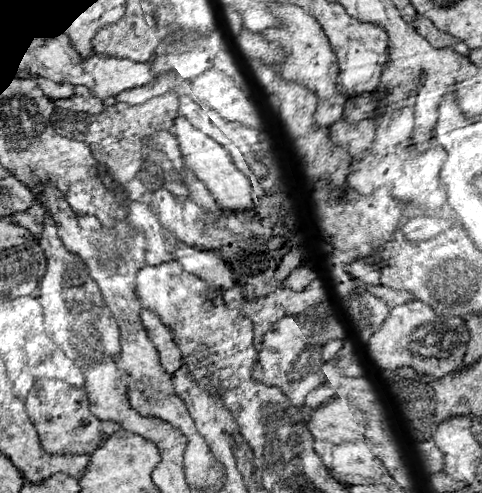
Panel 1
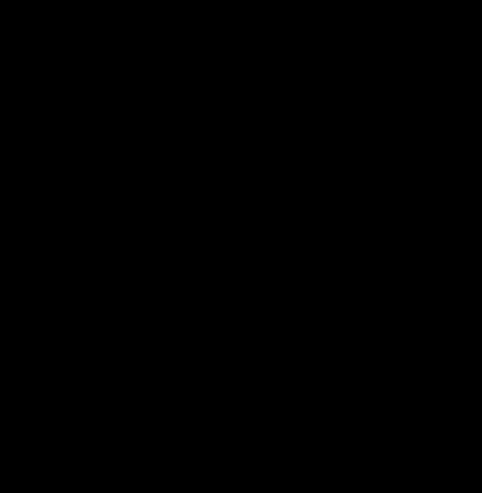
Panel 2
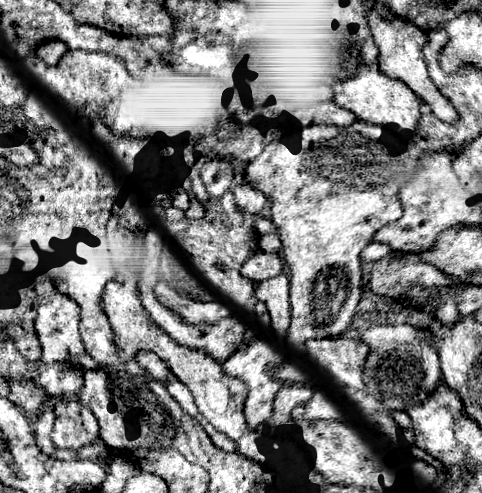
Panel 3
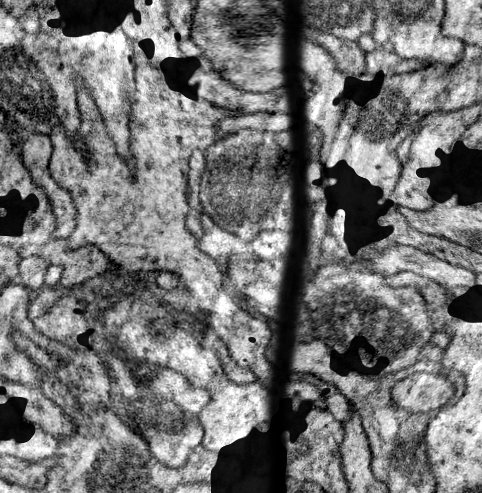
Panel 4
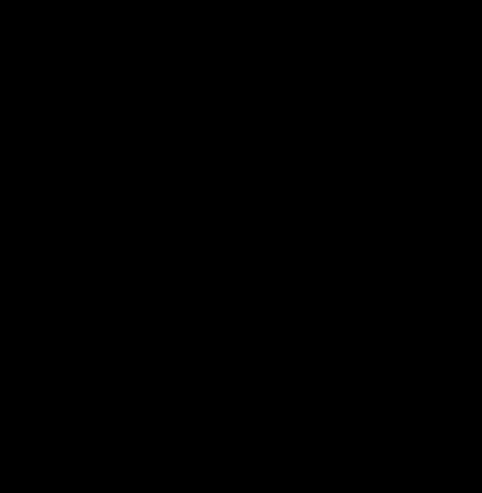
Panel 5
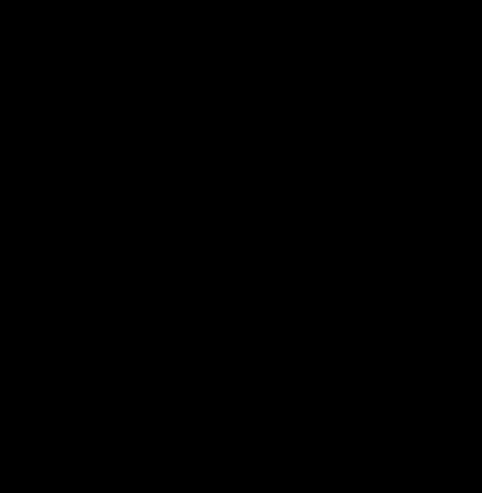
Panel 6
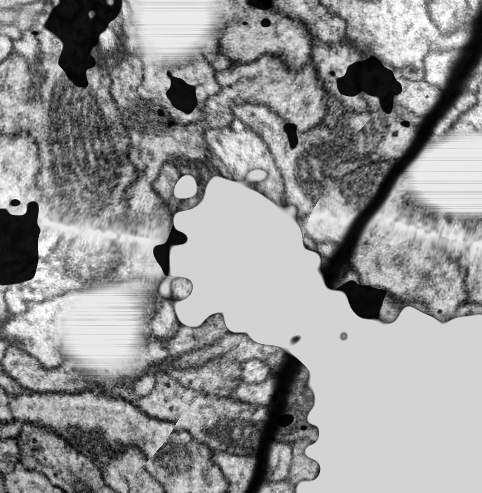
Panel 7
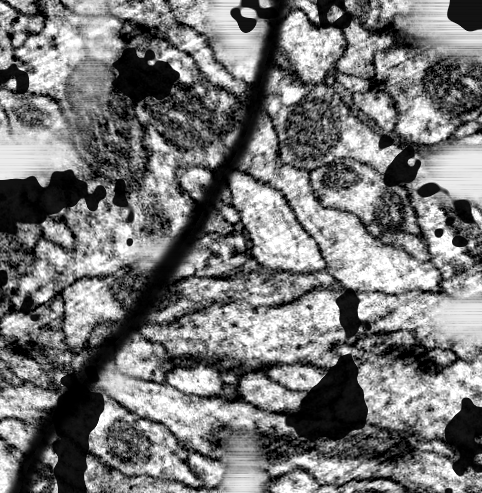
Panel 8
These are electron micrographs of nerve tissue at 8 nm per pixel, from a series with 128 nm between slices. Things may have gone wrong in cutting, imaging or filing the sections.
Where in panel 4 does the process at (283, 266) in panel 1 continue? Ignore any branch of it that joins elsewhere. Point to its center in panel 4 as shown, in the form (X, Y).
(216, 243)

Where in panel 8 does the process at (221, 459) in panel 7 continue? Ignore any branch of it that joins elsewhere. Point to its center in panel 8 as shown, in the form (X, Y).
(211, 473)

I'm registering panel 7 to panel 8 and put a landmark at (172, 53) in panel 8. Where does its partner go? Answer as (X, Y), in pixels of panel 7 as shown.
(134, 65)

